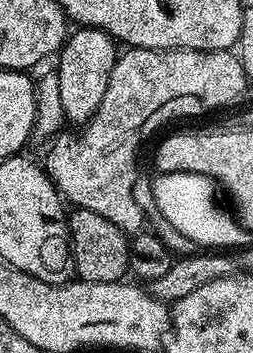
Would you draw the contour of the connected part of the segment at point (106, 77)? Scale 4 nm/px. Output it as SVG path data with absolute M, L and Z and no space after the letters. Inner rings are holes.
M78 26L66 38L64 47L55 59L55 73L59 77L63 113L70 124L84 125L97 112L99 101L103 101L103 93L107 93L107 81L111 81L111 69L115 69L118 54L118 40L112 39L103 29Z

